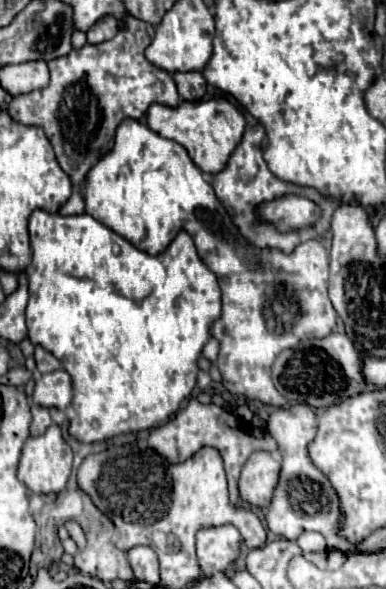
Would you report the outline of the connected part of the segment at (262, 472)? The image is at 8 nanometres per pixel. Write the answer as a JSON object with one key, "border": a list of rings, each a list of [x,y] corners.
{"border":[[[254,452],[240,474],[240,498],[260,510],[266,510],[274,498],[280,468],[282,462],[278,454]]]}

